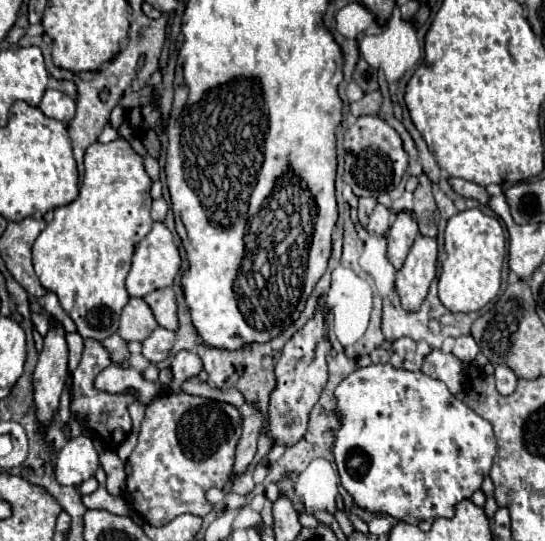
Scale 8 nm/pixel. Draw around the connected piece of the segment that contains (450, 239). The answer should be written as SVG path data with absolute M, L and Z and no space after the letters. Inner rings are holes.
M471 208L471 210L465 210L465 212L459 212L459 214L451 216L449 222L447 222L447 226L445 226L445 254L447 254L447 260L443 260L443 264L441 264L441 276L439 276L439 298L441 298L443 306L445 306L449 312L477 312L477 310L481 310L491 298L495 298L495 294L499 292L502 268L507 257L506 237L505 234L503 234L503 228L501 228L499 220L497 220L495 216L483 214L479 208Z

